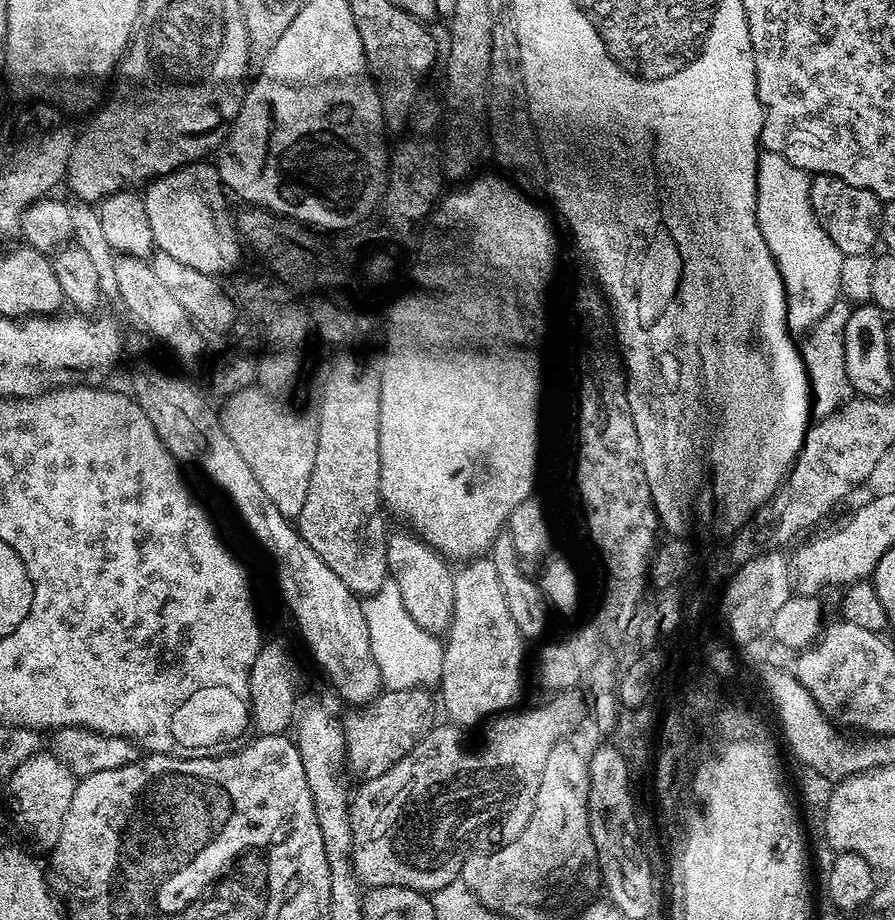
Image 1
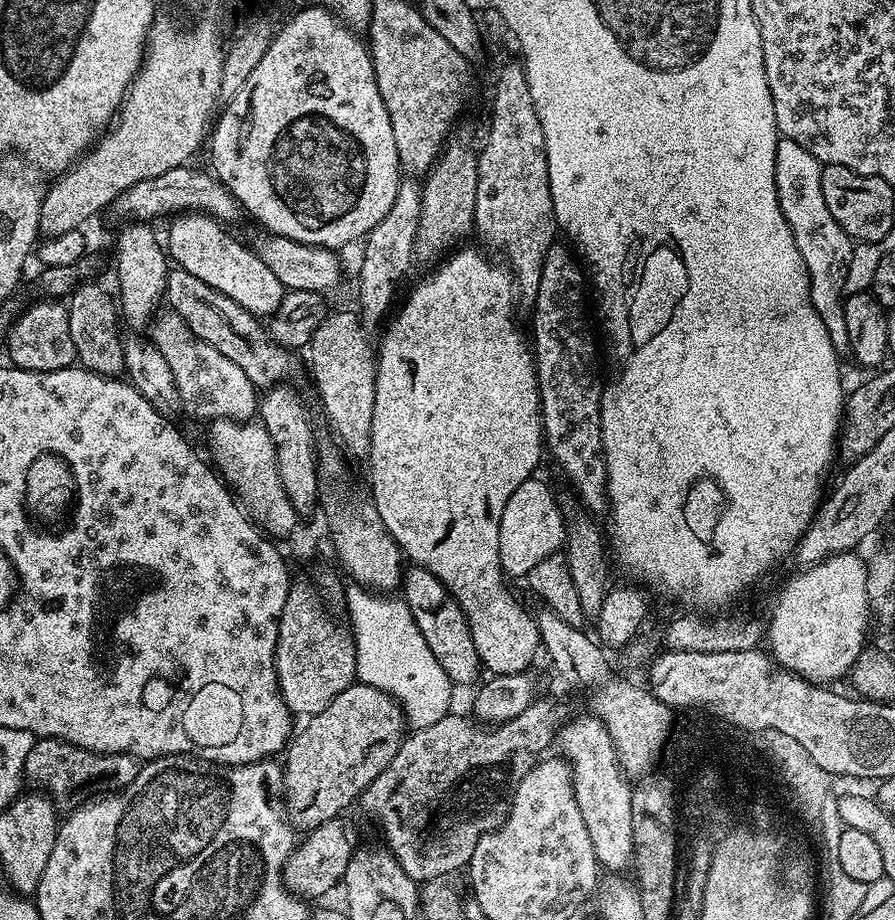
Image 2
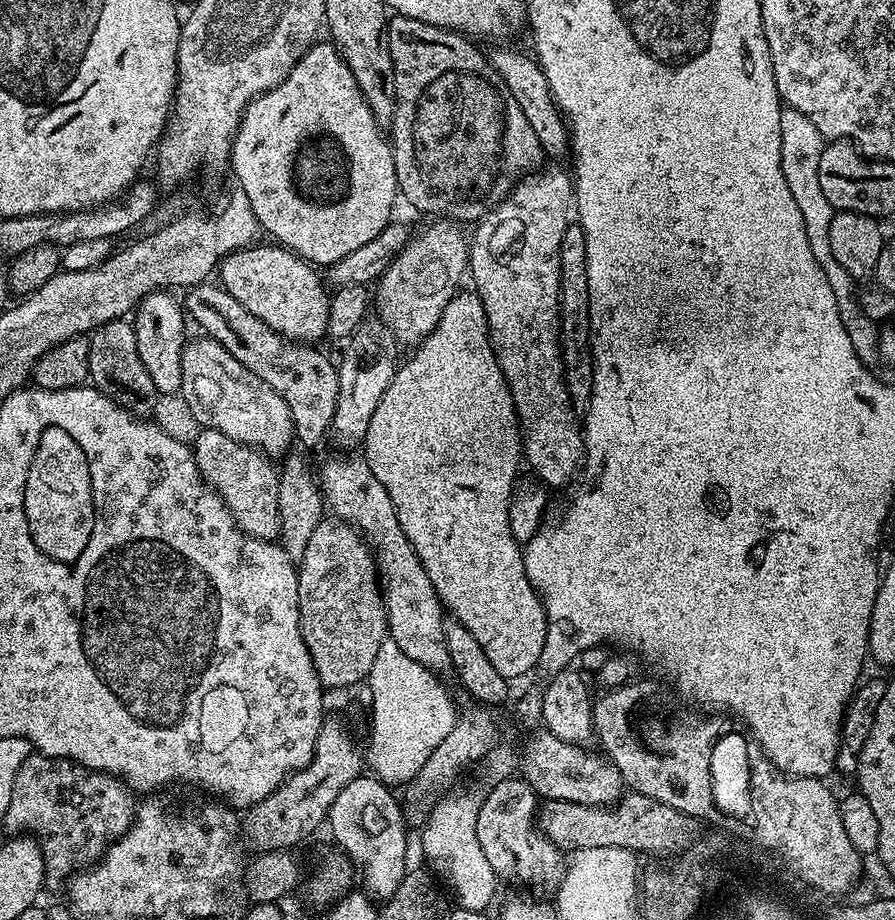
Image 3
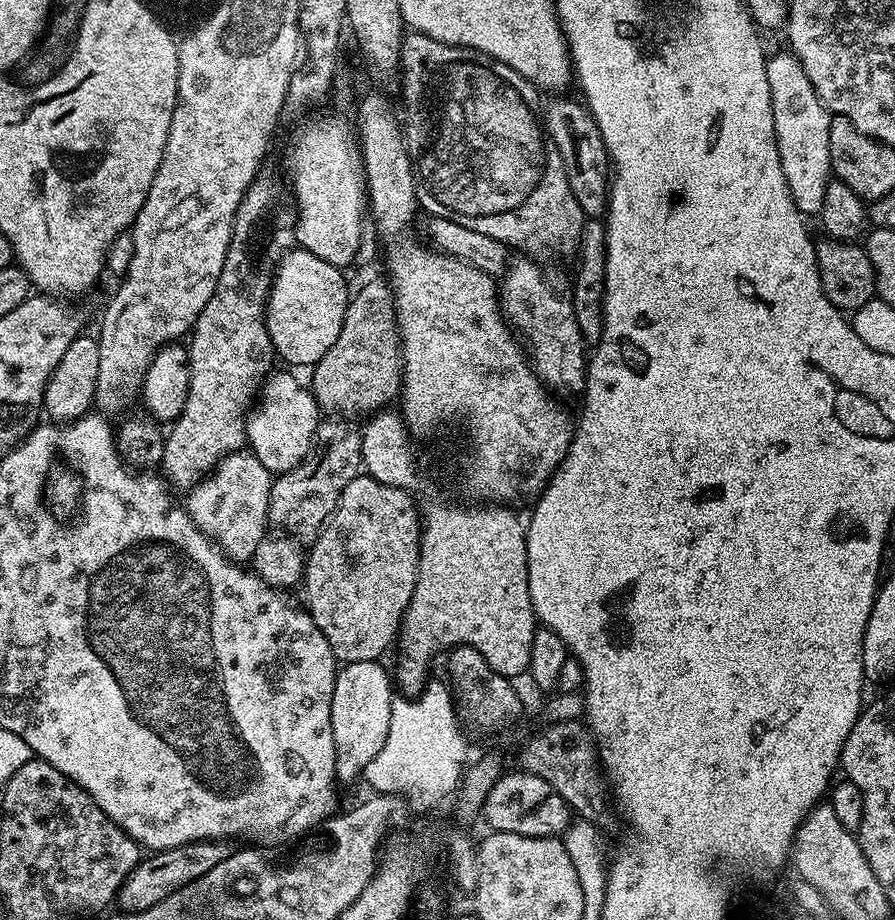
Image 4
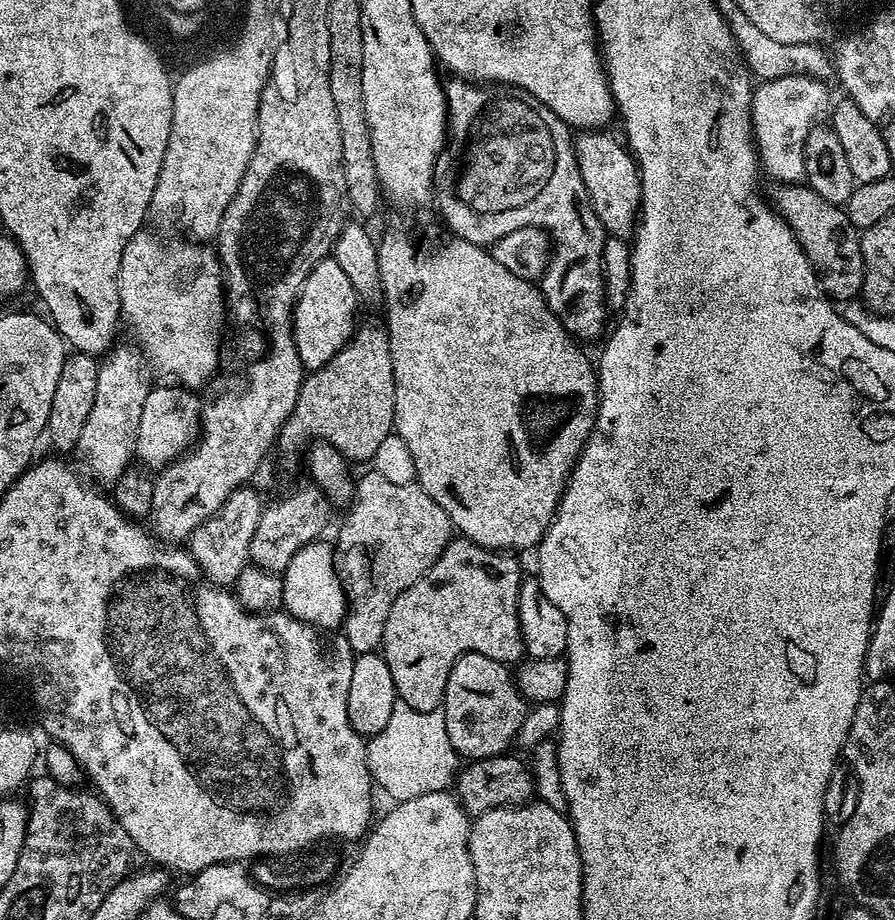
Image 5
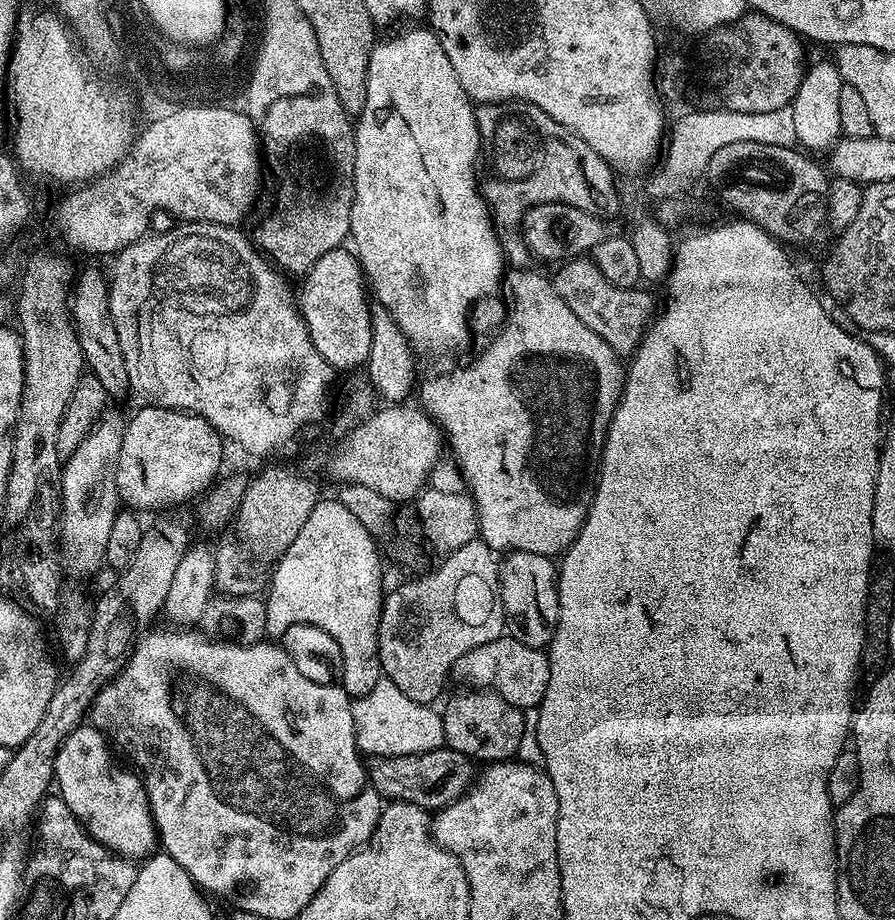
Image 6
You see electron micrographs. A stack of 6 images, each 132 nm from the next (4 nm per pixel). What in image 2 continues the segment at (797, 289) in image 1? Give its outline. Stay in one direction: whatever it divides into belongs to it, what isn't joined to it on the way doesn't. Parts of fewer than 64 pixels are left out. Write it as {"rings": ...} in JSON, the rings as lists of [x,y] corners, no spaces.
{"rings":[[[777,139],[774,182],[778,190],[780,209],[794,234],[798,254],[802,254],[802,262],[806,262],[806,270],[812,283],[810,292],[814,310],[822,318],[828,337],[837,353],[851,353],[850,333],[846,328],[844,313],[846,299],[844,287],[848,284],[848,263],[852,260],[854,241],[846,234],[846,230],[842,230],[842,226],[838,226],[838,222],[834,222],[834,214],[830,214],[830,209],[826,206],[826,198],[822,198],[820,160],[814,158],[810,150],[798,146],[798,142]]]}

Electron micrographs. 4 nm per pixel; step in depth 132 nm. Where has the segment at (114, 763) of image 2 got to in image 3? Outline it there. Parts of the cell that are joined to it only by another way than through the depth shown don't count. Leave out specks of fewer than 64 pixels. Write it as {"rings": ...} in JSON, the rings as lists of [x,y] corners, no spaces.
{"rings":[[[33,754],[18,766],[10,806],[6,810],[3,831],[8,834],[27,834],[40,841],[44,859],[44,879],[63,885],[73,874],[89,867],[103,856],[117,836],[124,836],[136,815],[137,805],[132,804],[133,793],[119,776],[88,768],[76,760],[63,760],[60,756]]]}

